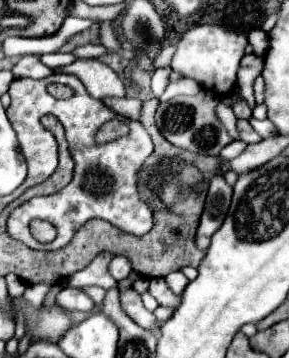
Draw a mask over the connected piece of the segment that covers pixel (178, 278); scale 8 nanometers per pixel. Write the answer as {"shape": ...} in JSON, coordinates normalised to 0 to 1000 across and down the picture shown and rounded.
{"shape":[[[616,754],[616,760],[595,760],[595,765],[581,765],[574,771],[574,788],[581,788],[581,799],[588,799],[588,810],[602,816],[602,821],[630,821],[637,816],[637,804],[651,799],[651,777]]]}

